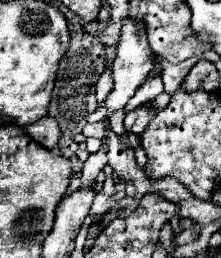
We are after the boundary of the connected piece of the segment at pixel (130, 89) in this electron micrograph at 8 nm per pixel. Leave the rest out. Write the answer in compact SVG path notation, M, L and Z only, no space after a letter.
M127 18L127 24L123 24L123 36L119 40L119 56L113 64L115 88L105 104L109 114L125 108L137 88L145 82L153 64L155 56L147 44L147 32L143 32L141 24Z

